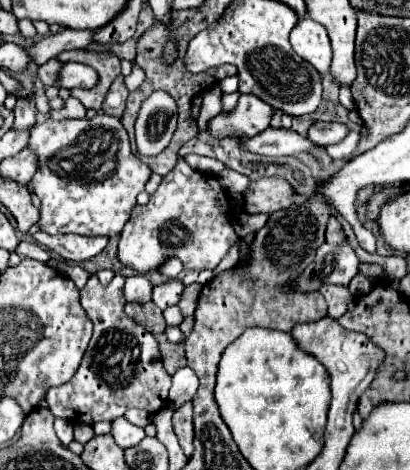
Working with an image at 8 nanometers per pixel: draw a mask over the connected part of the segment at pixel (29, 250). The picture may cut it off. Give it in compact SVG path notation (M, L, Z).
M20 242L20 244L18 244L18 254L20 254L20 256L26 256L26 258L40 260L40 262L48 262L48 260L52 258L48 250L40 248L40 246L34 244L34 242Z

